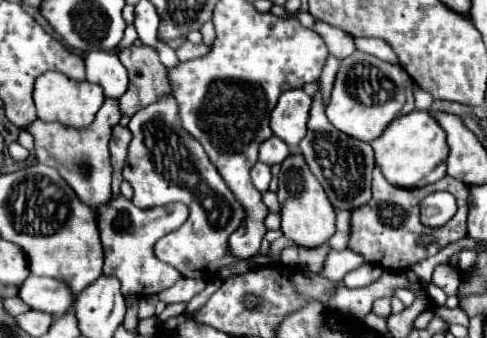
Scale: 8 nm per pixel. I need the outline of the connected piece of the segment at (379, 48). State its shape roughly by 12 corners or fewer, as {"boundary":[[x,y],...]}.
{"boundary":[[355,39],[363,53],[371,53],[383,61],[399,63],[393,49],[381,39]]}

